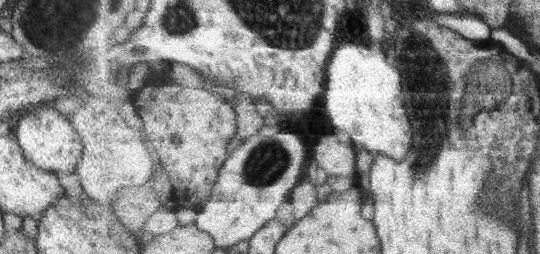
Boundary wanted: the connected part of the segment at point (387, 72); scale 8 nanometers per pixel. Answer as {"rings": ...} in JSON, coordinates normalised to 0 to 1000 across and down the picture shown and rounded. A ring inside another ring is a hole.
{"rings":[[[643,154],[620,189],[613,248],[607,248],[604,350],[594,390],[609,437],[617,500],[628,516],[639,516],[663,579],[681,587],[693,610],[707,602],[746,634],[763,591],[765,504],[746,374],[744,280],[737,280],[731,256],[724,260],[717,248],[717,193],[694,197],[683,181],[681,165],[676,161],[676,169],[680,177],[665,177]]]}

